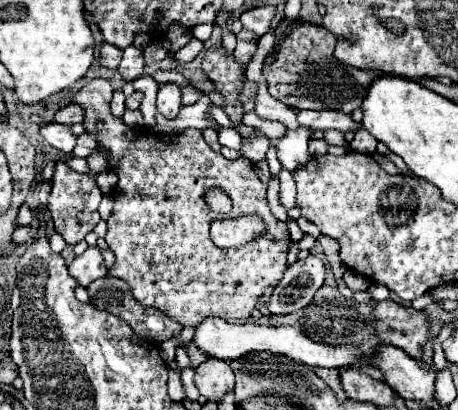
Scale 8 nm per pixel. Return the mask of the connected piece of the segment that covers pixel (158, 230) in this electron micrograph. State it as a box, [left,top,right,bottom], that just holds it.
[73,79,289,327]

